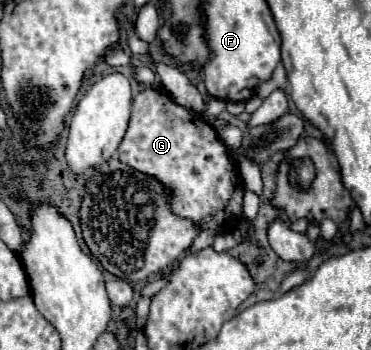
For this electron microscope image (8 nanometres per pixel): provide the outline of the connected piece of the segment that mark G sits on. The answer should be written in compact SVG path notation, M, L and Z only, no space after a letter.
M146 88L134 98L130 124L118 154L122 162L158 178L172 190L174 214L218 232L234 228L230 222L242 212L244 188L230 164L228 148L200 114L174 104L166 92Z

